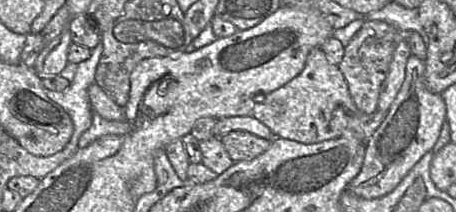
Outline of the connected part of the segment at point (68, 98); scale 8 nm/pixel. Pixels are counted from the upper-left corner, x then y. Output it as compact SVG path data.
M100 40L100 42L91 49L90 57L87 60L82 61L78 64L73 80L70 82L69 86L63 91L52 91L43 86L43 92L45 93L45 95L49 97L52 101L59 104L69 114L74 125L74 131L69 142L61 151L57 152L57 154L63 152L70 145L73 139L77 139L78 145L78 141L82 133L91 126L93 111L90 105L88 89L90 85L95 82L95 72L102 51L103 44Z

